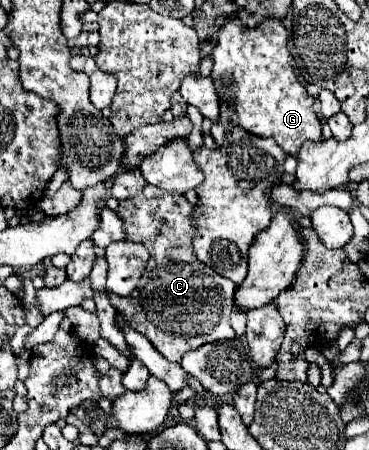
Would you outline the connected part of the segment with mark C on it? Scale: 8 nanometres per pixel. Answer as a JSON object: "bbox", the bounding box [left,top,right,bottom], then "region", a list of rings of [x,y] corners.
{"bbox":[109,185,235,361],"region":[[[145,185],[141,193],[119,201],[119,211],[117,211],[117,215],[125,223],[123,225],[127,233],[125,239],[143,243],[149,249],[151,259],[147,263],[147,281],[139,283],[129,297],[109,295],[109,301],[117,309],[117,313],[127,321],[127,325],[143,333],[153,343],[153,347],[169,361],[181,361],[181,357],[187,351],[195,351],[205,343],[235,337],[235,331],[229,323],[229,315],[235,307],[235,283],[221,277],[219,273],[215,273],[211,267],[203,265],[195,257],[193,245],[191,245],[195,235],[193,211],[195,207],[183,195],[167,193],[163,189],[155,189],[153,185]]]}

